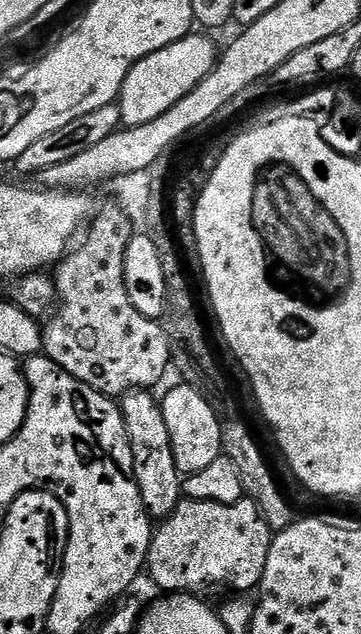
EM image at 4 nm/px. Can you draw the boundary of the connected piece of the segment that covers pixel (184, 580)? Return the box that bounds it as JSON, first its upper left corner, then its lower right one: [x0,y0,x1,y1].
[146,499,274,595]

